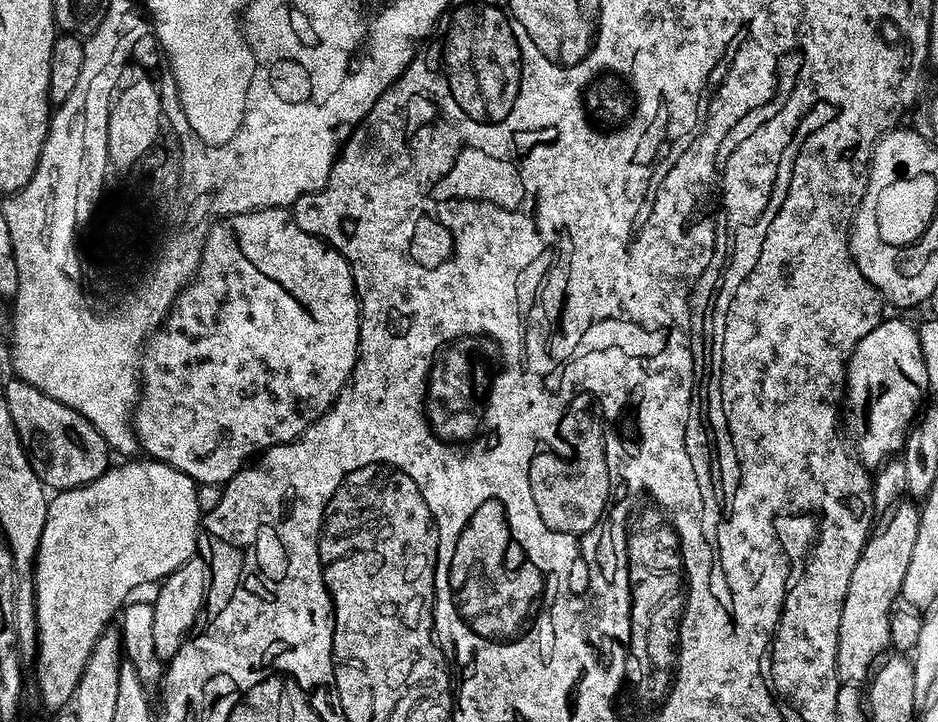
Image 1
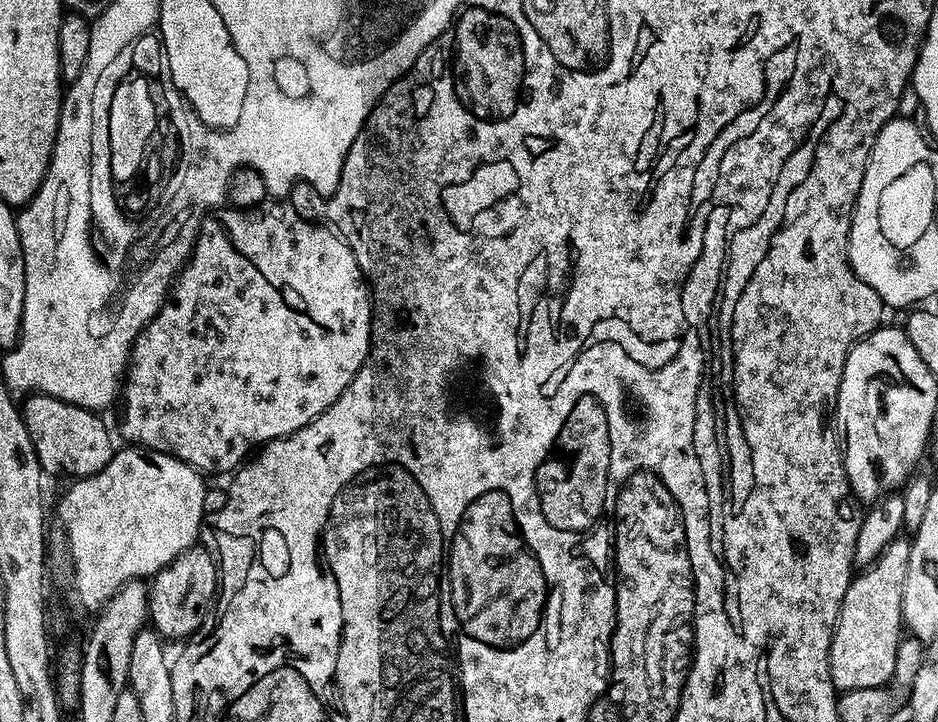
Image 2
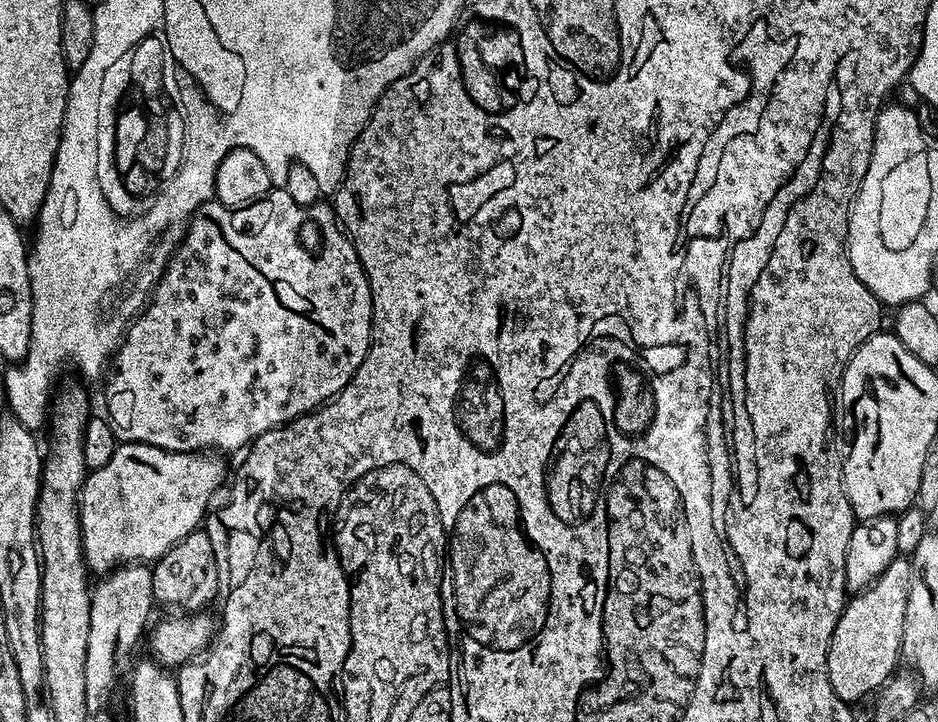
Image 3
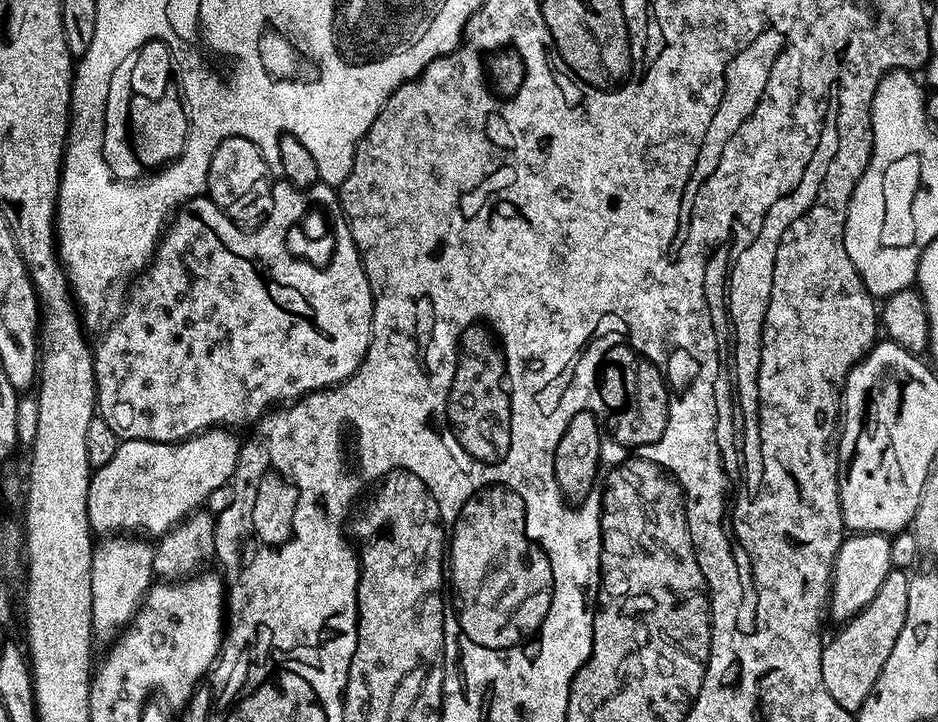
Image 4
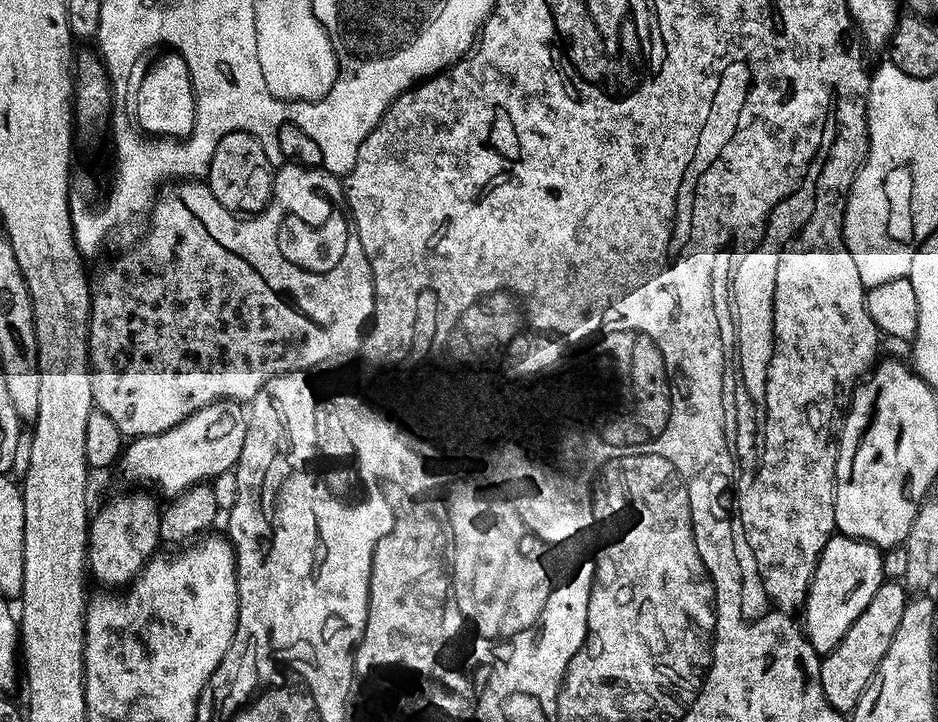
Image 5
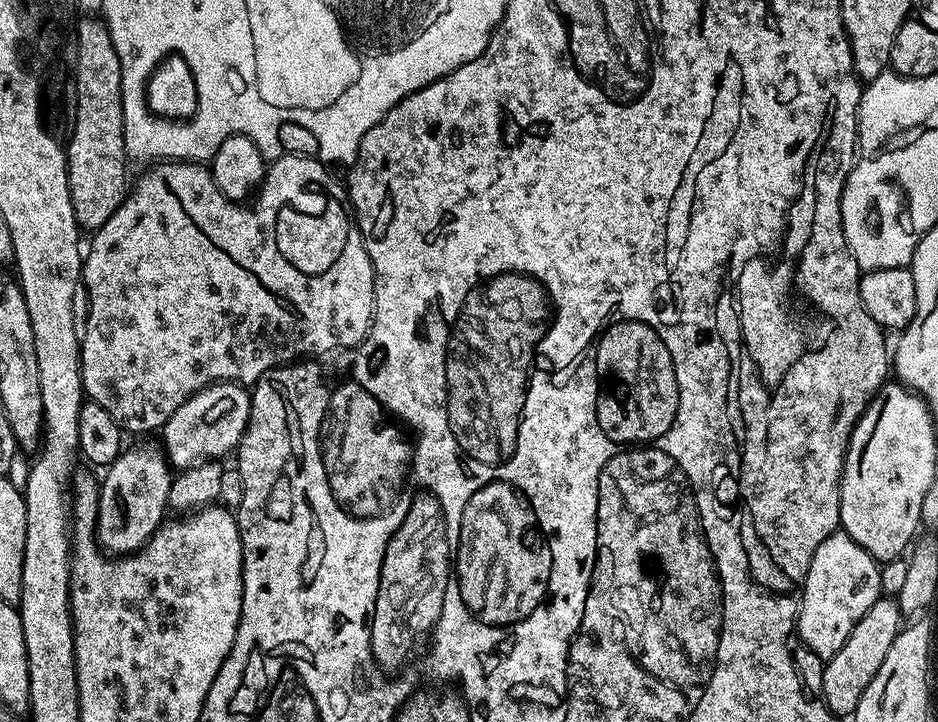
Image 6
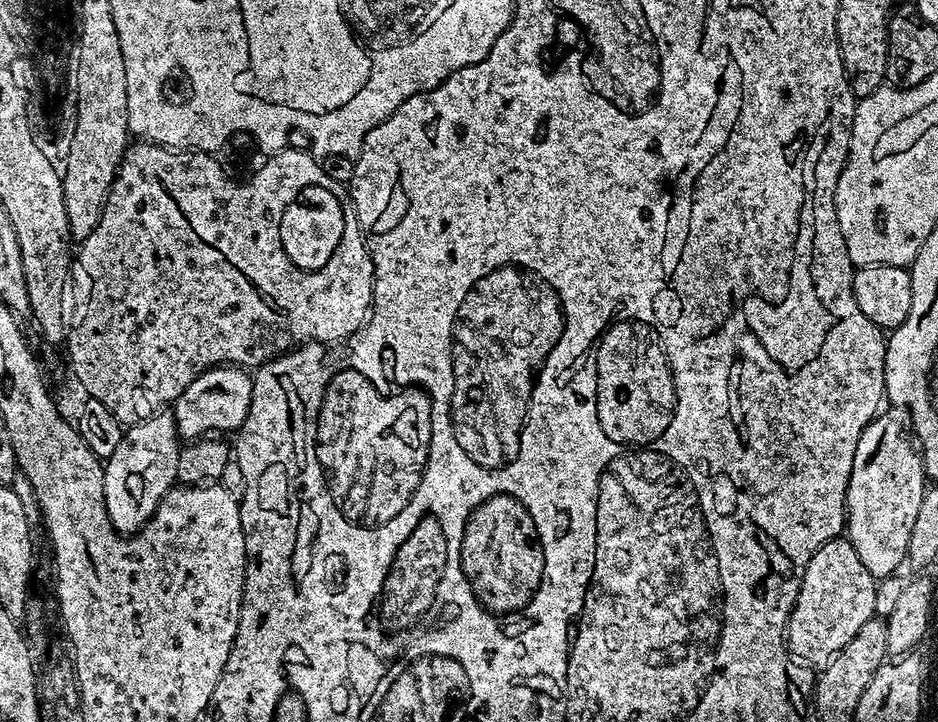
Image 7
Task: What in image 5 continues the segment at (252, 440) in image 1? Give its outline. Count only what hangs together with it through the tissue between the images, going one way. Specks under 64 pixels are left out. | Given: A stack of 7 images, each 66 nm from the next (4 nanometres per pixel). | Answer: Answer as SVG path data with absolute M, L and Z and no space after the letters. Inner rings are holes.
M291 162L277 167L271 200L260 212L242 218L246 220L239 220L239 215L222 206L208 189L207 183L199 179L174 179L159 189L147 217L148 229L144 237L113 264L106 265L90 288L88 367L92 373L92 402L99 412L107 414L114 421L121 436L157 436L178 426L178 422L190 414L219 400L251 402L277 376L308 374L311 368L332 368L351 356L356 358L361 355L366 329L376 307L372 271L346 207L344 184L332 173L324 171L323 167L315 167L303 168Z

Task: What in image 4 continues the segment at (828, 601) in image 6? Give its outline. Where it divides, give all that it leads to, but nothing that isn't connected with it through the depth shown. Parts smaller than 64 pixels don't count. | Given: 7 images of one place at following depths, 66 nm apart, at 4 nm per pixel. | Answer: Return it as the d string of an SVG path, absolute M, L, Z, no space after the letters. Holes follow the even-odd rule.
M857 532L840 543L832 564L832 586L827 607L830 616L839 622L847 622L868 605L874 594L878 594L878 586L882 586L882 582L886 582L886 574L893 571L891 545L891 539L883 532Z

